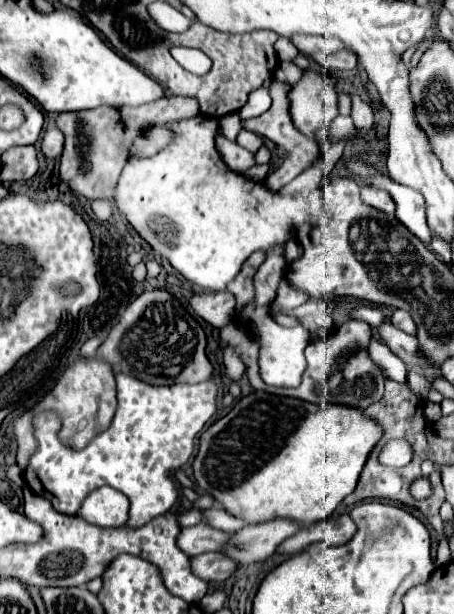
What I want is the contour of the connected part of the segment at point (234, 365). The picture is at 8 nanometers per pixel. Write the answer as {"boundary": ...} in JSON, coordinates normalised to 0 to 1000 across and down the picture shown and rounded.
{"boundary":[[[500,565],[496,568],[496,598],[500,598],[500,611],[513,617],[513,621],[526,621],[531,617],[531,611],[540,607],[540,591],[535,591],[535,585],[518,575],[518,568],[513,565]]]}

